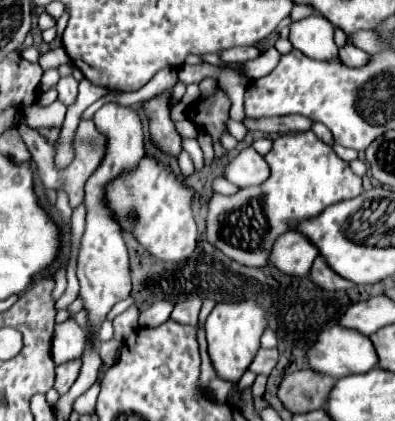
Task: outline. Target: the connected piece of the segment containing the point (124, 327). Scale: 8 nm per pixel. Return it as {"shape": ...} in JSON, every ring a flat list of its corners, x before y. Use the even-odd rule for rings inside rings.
{"shape":[[131,306,131,308,125,310,123,314,119,314,119,316,113,320,115,338,117,338,117,340,125,340,131,332,135,332,135,330,139,328,137,318,139,318,139,308,135,308,135,306]]}

